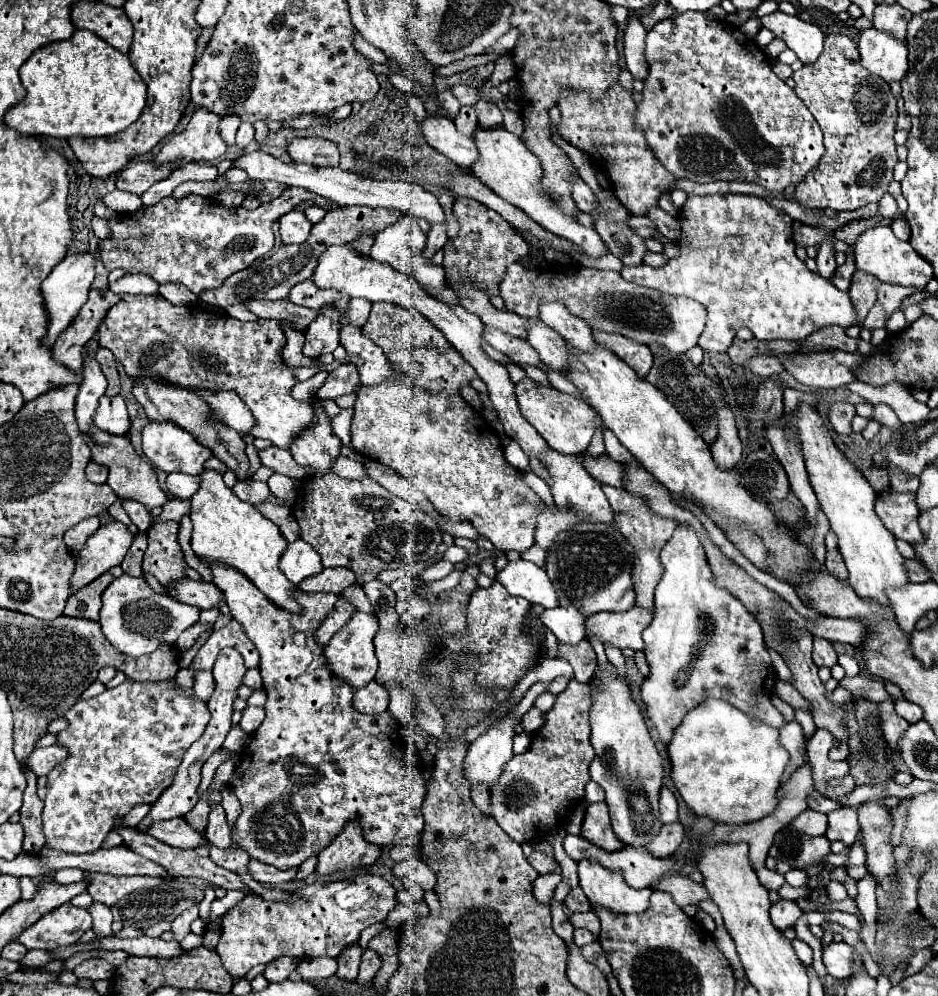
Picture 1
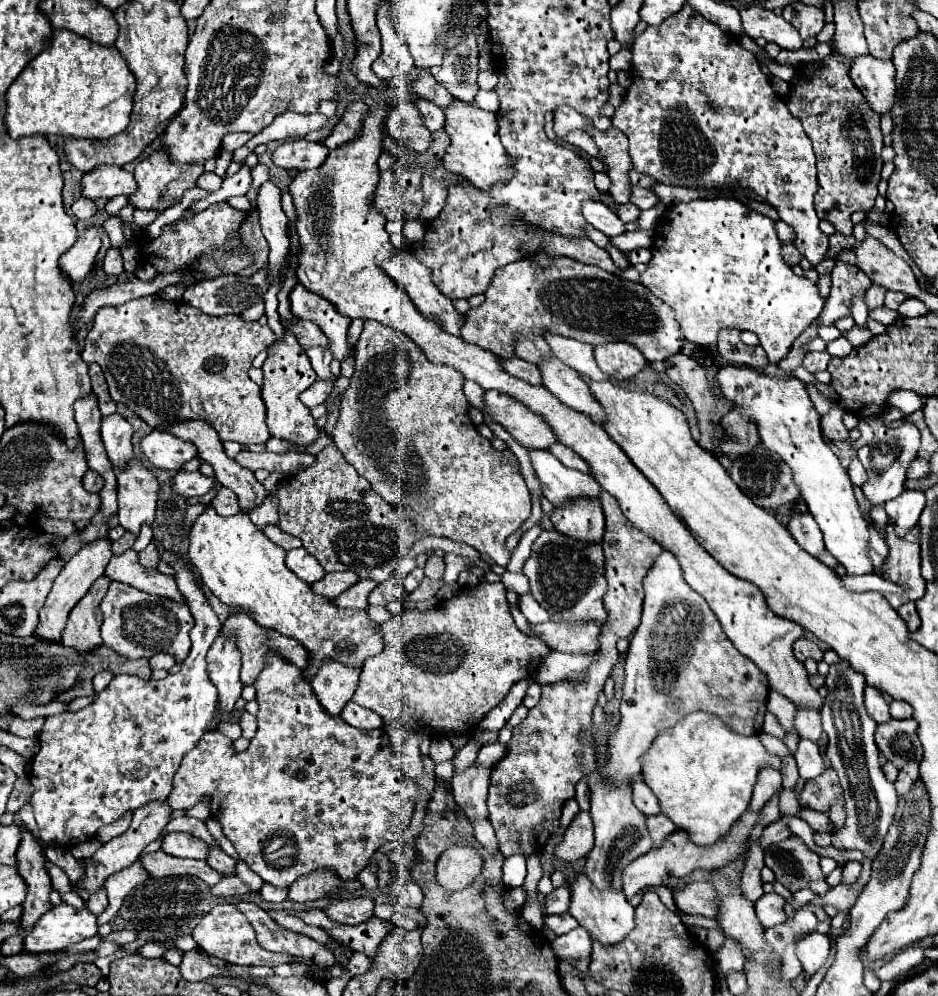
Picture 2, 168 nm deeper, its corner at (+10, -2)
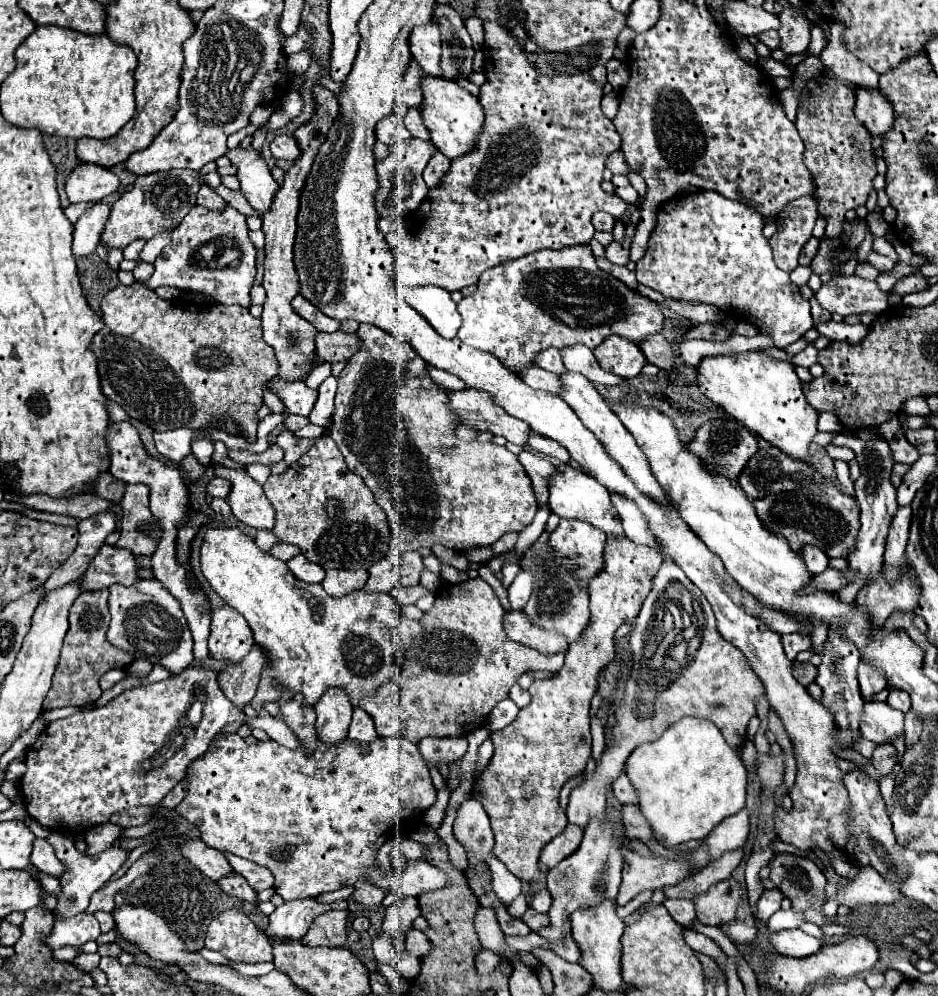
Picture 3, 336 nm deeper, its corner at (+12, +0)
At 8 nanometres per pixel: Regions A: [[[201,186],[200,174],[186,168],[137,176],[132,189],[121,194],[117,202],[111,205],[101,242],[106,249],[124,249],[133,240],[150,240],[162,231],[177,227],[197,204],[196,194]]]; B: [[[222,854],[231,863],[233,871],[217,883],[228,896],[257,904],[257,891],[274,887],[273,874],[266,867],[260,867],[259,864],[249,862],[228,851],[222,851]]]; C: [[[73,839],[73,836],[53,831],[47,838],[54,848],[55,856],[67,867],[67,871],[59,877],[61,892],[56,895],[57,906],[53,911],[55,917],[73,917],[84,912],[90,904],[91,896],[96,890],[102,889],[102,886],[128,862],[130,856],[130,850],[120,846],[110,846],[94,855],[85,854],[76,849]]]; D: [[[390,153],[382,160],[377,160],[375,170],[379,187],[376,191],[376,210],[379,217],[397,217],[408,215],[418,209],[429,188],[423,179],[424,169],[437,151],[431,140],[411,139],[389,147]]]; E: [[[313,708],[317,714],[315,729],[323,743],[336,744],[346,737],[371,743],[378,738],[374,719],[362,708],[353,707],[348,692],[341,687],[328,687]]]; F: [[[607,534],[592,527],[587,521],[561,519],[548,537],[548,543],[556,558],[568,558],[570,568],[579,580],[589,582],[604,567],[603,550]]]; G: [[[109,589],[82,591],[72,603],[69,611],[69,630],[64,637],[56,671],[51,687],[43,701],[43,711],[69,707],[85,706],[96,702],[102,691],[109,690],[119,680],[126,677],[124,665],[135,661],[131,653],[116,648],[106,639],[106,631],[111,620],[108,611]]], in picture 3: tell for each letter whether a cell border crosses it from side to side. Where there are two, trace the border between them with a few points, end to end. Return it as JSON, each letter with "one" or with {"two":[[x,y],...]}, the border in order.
{"A":"one","B":{"two":[[233,871],[237,871],[257,890]]},"C":"one","D":"one","E":{"two":[[353,707],[349,722],[347,737]]},"F":"one","G":{"two":[[122,669],[112,667],[98,680],[98,685],[103,690]]}}

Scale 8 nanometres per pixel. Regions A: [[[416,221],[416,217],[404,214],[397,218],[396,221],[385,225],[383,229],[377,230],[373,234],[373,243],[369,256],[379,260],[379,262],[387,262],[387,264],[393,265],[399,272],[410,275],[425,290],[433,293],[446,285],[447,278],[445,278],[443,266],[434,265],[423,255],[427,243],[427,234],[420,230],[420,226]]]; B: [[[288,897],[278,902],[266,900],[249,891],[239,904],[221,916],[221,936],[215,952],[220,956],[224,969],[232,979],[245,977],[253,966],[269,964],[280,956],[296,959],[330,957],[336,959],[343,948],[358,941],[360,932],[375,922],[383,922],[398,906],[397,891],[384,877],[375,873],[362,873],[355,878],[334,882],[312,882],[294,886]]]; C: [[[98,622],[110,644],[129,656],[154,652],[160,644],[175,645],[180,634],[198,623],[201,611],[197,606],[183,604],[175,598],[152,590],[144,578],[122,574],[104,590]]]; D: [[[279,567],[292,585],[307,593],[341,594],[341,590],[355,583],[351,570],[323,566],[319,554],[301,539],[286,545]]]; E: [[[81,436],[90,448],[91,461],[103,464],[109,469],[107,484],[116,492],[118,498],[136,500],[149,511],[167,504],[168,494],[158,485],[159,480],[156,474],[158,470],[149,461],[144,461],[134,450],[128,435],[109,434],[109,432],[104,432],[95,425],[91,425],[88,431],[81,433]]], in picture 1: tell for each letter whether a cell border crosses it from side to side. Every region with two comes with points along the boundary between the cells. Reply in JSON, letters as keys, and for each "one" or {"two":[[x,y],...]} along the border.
{"A":"one","B":"one","C":"one","D":{"two":[[324,566],[317,573],[304,577],[296,584]]},"E":"one"}

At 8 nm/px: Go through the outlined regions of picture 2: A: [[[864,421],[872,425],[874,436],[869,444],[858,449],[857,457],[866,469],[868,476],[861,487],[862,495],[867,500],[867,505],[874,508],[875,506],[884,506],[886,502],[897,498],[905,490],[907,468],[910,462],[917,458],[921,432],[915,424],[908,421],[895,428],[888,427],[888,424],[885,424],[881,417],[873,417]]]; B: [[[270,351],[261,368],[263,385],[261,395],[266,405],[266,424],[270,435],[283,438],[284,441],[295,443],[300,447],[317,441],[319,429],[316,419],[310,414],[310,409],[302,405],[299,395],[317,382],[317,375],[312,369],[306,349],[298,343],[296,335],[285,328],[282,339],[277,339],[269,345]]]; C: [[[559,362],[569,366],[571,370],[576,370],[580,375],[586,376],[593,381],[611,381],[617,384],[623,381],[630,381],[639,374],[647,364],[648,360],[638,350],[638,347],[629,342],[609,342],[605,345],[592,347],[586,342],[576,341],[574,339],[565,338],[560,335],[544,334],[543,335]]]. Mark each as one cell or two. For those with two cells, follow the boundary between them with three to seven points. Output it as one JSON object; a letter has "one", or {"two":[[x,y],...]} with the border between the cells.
{"A":"one","B":"one","C":{"two":[[594,347],[593,356],[595,362],[612,379]]}}

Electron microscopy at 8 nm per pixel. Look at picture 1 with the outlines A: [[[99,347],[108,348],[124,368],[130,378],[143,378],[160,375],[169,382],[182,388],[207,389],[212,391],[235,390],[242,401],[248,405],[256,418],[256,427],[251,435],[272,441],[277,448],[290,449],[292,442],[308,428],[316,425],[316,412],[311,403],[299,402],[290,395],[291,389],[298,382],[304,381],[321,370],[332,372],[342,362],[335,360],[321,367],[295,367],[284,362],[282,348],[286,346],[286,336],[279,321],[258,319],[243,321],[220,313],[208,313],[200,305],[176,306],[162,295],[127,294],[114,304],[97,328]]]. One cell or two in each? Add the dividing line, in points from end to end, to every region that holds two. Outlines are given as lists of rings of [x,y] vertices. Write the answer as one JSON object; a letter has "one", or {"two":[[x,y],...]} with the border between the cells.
{"A":"one"}

